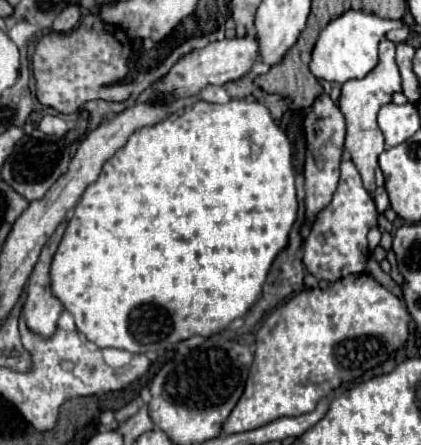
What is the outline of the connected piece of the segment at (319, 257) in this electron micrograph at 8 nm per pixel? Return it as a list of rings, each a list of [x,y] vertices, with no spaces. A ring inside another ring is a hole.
[[[342,161],[342,173],[340,173],[340,185],[334,193],[332,203],[318,213],[316,221],[310,227],[308,239],[304,239],[304,265],[306,269],[318,279],[334,283],[340,277],[346,277],[350,273],[362,273],[366,269],[368,261],[368,239],[366,233],[372,225],[376,225],[378,213],[372,197],[362,187],[362,179],[358,169],[352,165],[352,161]]]

